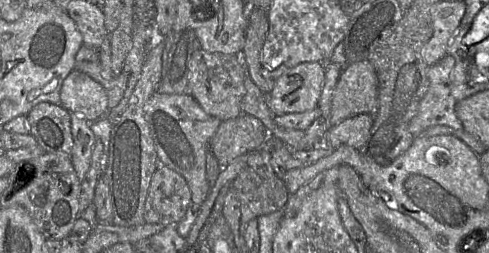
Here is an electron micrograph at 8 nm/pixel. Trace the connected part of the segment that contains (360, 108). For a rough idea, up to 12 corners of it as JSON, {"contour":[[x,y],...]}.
{"contour":[[368,61],[348,63],[330,109],[331,126],[375,115],[378,77]]}

